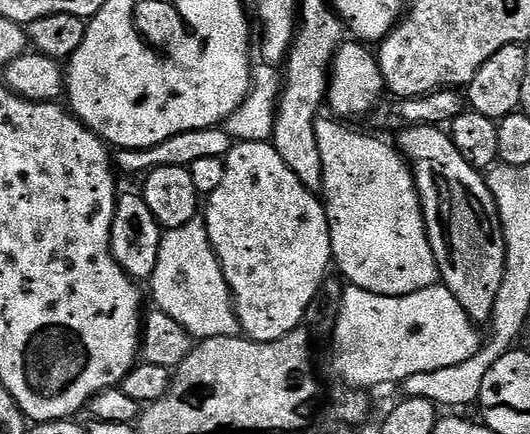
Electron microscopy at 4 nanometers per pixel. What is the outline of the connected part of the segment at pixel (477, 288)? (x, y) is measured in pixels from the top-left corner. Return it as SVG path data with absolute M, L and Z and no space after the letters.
M417 124L400 132L403 133L397 147L415 174L415 189L423 207L423 221L439 268L439 280L461 302L461 310L465 310L467 317L476 326L483 326L494 317L507 261L503 223L486 175L461 158L461 150L453 146L450 135L442 127Z

